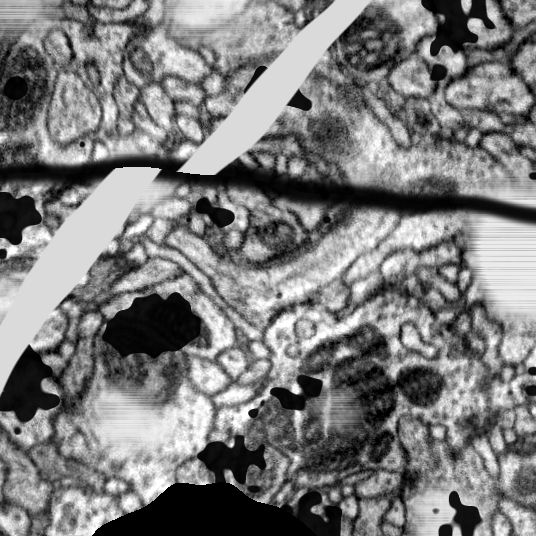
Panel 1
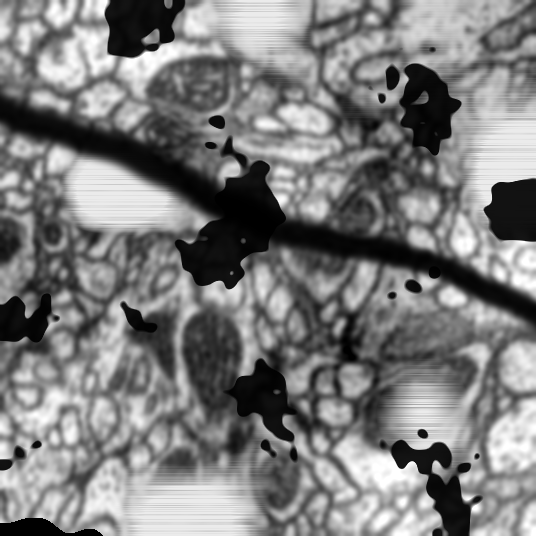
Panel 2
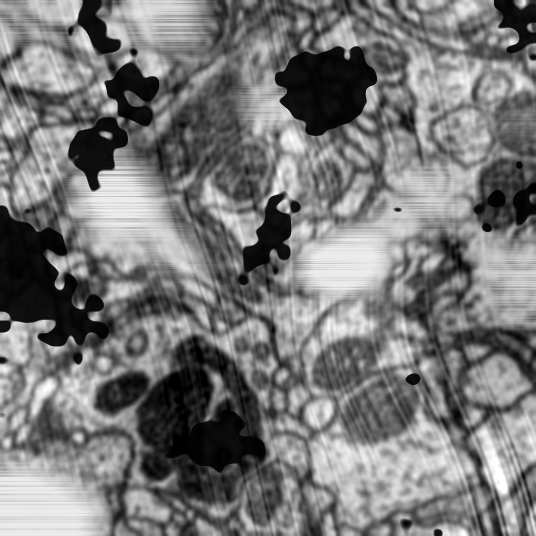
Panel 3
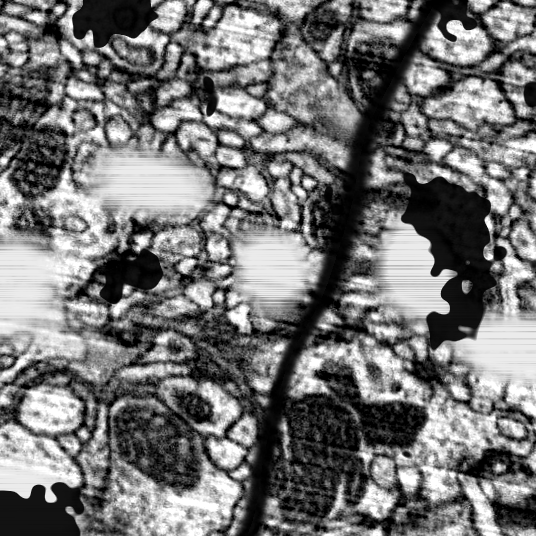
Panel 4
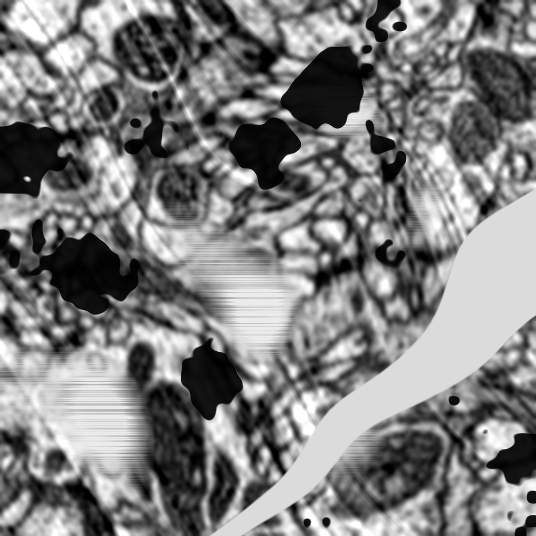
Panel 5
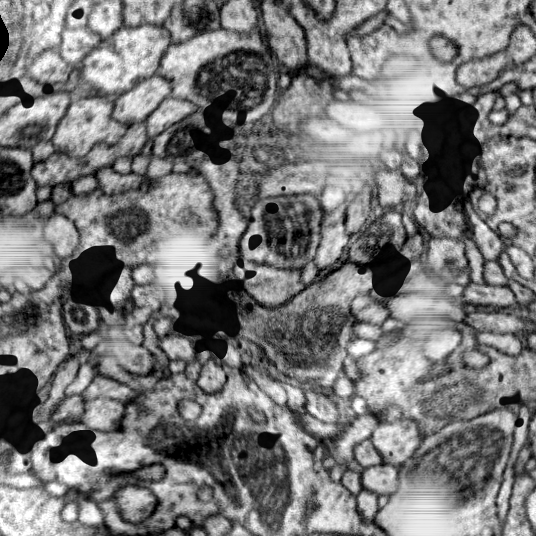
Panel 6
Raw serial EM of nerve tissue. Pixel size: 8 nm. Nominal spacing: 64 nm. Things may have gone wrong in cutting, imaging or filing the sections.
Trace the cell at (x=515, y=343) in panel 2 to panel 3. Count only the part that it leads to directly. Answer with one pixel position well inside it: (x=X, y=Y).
(x=496, y=383)

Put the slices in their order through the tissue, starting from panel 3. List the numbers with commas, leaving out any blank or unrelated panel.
3, 1, 4, 5, 6, 2

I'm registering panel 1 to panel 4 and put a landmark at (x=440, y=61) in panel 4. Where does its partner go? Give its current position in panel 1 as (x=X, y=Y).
(x=468, y=47)

